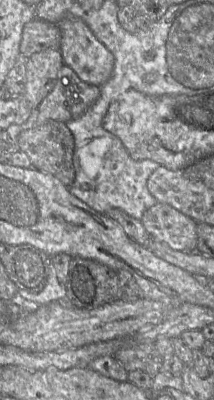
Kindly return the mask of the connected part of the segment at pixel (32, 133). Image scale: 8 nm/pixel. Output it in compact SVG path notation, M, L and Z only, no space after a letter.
M50 120L22 131L16 139L18 150L30 159L34 169L48 173L70 188L75 180L75 141L66 124Z

